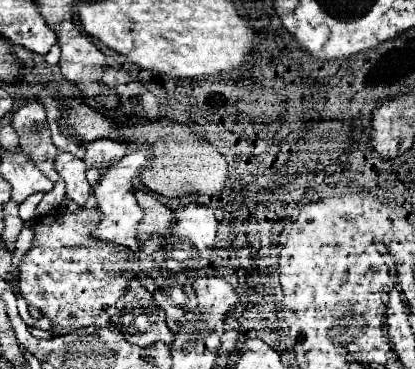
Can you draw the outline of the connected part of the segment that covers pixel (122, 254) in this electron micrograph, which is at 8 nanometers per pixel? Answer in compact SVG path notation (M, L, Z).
M77 208L75 212L69 210L59 210L53 214L47 214L35 222L35 236L33 236L33 246L23 254L21 258L21 294L27 300L29 306L35 306L41 310L41 314L49 316L53 320L53 332L57 334L67 334L75 332L79 328L95 326L103 328L109 322L107 306L113 306L117 300L121 300L129 292L129 284L139 276L141 272L141 260L131 248L125 246L111 246L105 242L95 240L91 234L97 230L99 224L99 210L97 208Z

